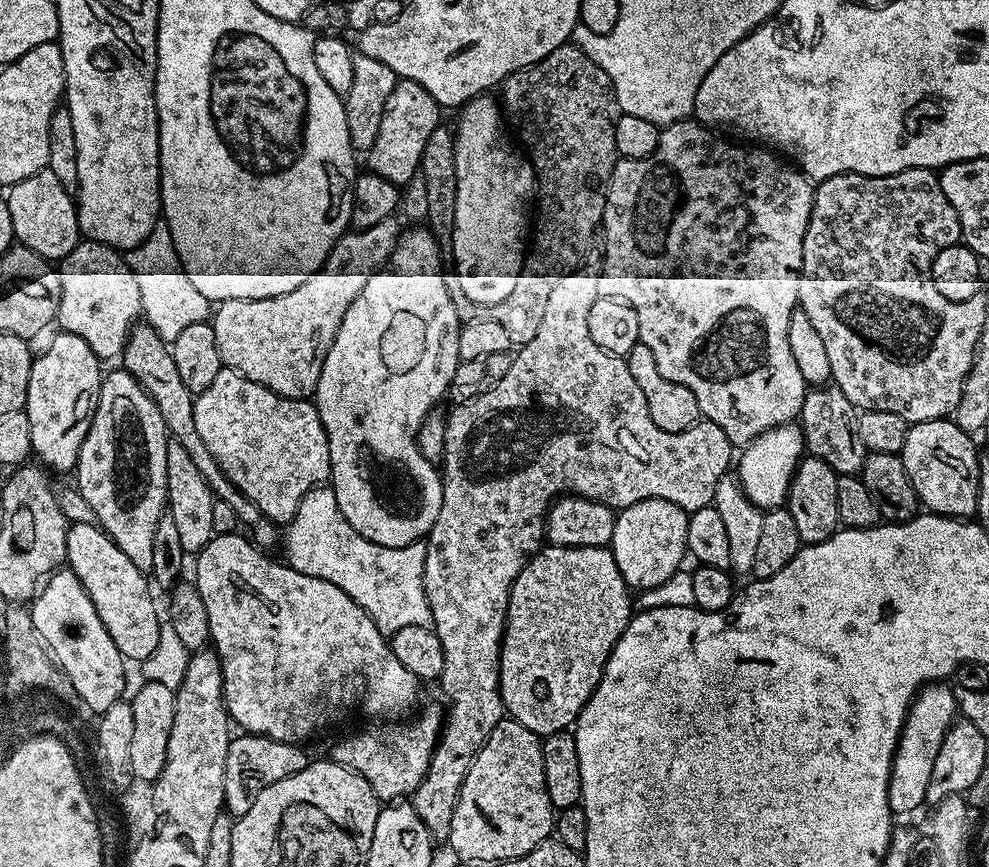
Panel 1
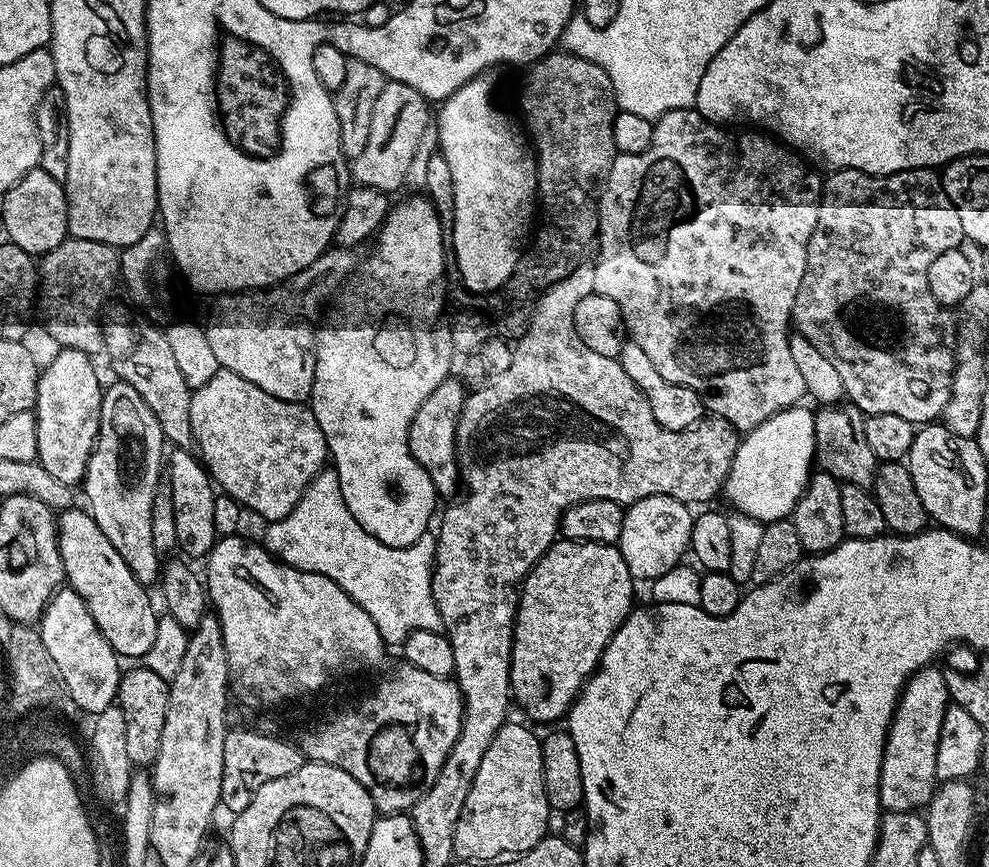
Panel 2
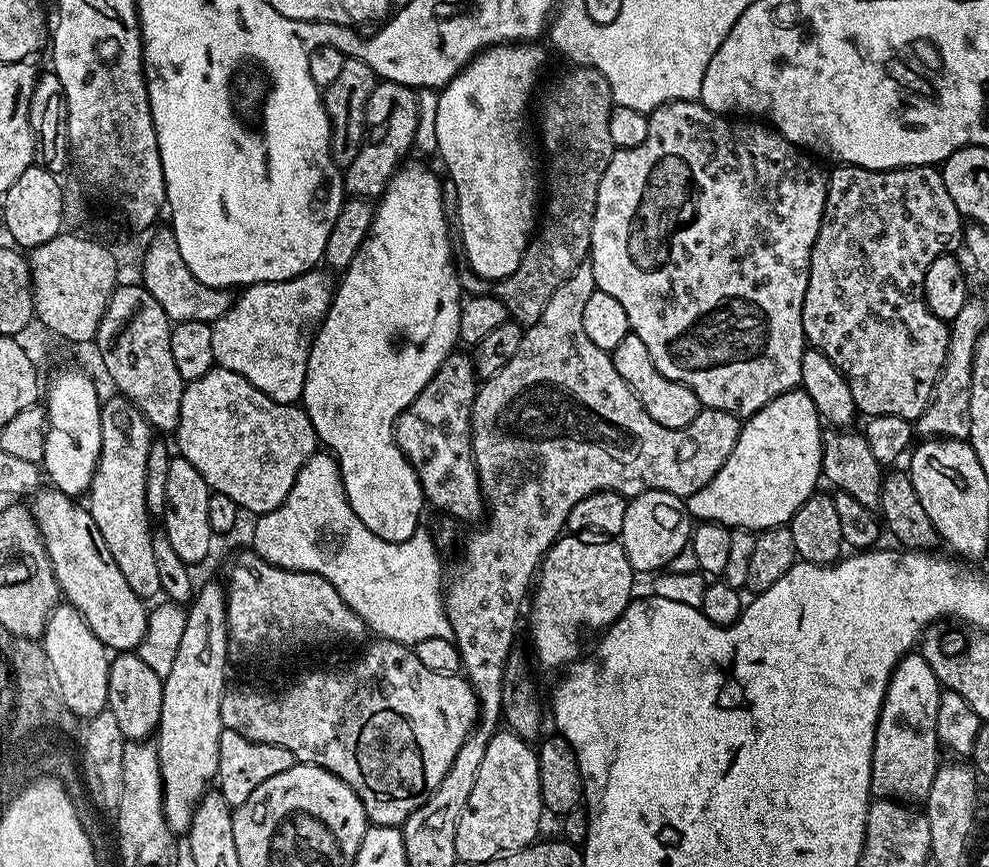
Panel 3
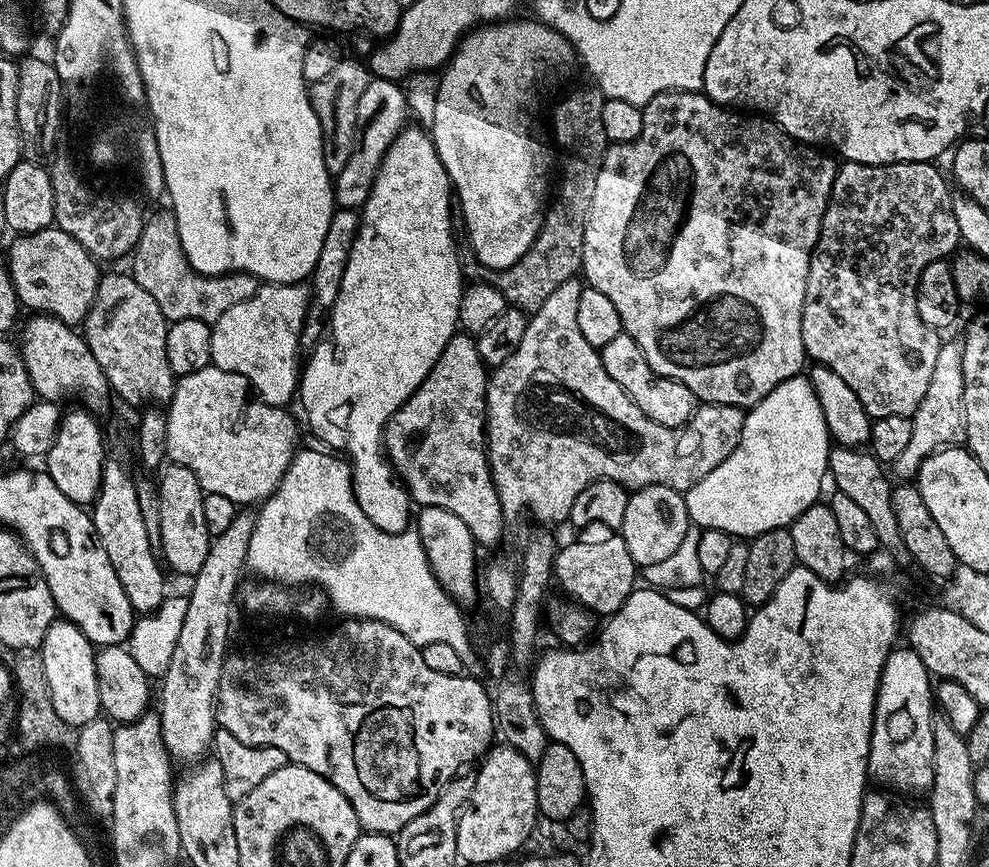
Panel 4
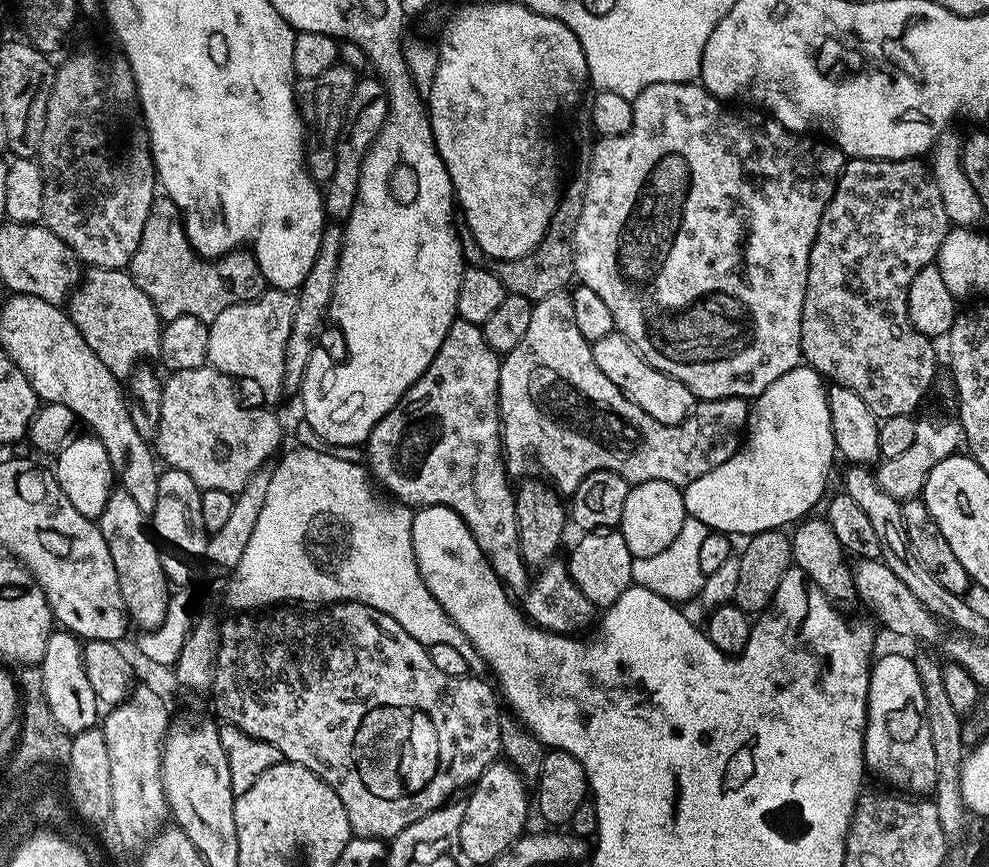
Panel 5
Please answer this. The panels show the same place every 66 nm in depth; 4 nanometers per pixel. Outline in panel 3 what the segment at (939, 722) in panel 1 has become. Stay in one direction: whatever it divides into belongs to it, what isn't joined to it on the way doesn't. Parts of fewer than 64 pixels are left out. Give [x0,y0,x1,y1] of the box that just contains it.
[871,651,942,804]

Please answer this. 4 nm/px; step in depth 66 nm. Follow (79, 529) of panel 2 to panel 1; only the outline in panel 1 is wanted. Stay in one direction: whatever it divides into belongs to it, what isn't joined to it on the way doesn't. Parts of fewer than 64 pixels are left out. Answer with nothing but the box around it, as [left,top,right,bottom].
[66,524,162,662]

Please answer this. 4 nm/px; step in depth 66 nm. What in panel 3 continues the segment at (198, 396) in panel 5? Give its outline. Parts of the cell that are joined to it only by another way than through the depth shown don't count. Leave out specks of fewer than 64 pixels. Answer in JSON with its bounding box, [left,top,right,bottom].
[174,366,318,514]

